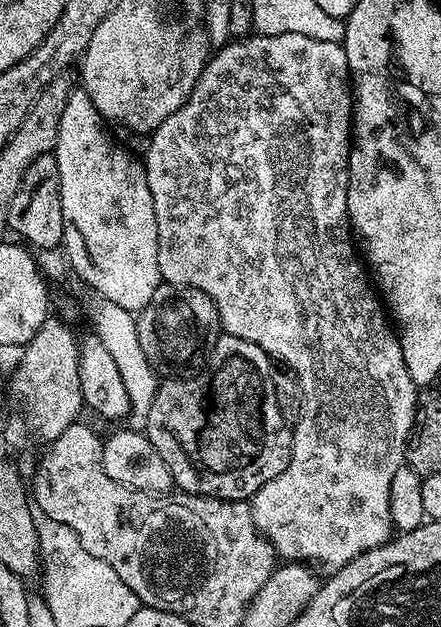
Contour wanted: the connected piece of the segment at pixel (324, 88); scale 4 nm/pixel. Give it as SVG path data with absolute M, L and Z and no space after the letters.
M252 33L223 44L217 51L220 52L217 55L215 52L204 66L204 72L198 77L196 87L187 101L151 132L148 152L142 155L150 197L154 197L154 217L158 217L158 269L163 282L177 283L179 287L193 287L206 293L206 297L210 297L218 309L223 334L257 343L273 360L281 359L284 362L281 364L299 377L304 390L304 411L292 427L290 461L286 469L278 473L278 477L266 481L266 485L262 485L262 489L258 489L258 493L252 496L252 516L254 525L281 560L311 565L321 572L324 570L324 573L340 571L362 552L381 547L393 538L390 481L394 481L394 473L398 473L398 469L406 463L418 390L406 369L397 332L382 306L377 288L370 282L365 264L356 260L356 251L352 248L354 235L348 221L348 152L354 146L354 95L350 90L346 53L340 43L318 41L298 33Z

